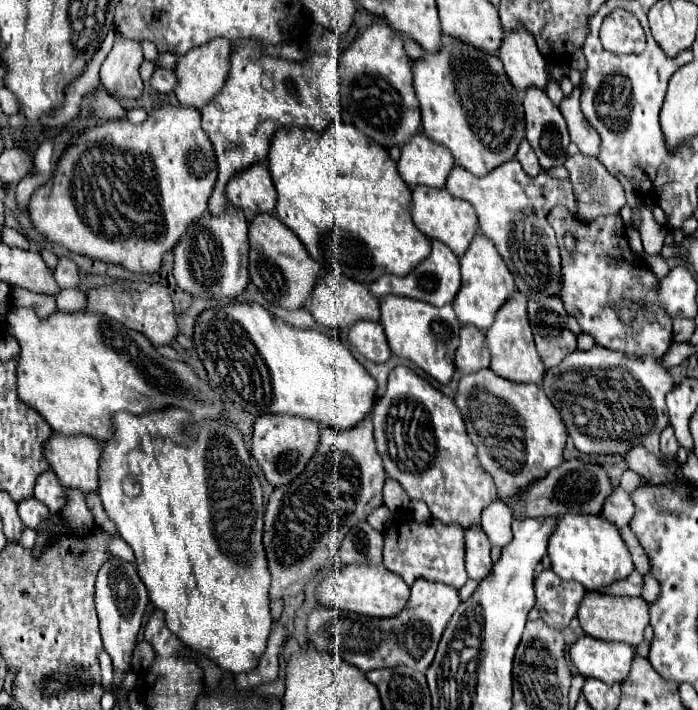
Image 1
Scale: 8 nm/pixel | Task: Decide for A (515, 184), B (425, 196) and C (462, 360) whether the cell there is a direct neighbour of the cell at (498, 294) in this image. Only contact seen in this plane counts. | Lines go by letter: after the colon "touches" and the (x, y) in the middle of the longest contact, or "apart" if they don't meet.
A: touches (500, 257)
B: touches (470, 244)
C: touches (473, 325)

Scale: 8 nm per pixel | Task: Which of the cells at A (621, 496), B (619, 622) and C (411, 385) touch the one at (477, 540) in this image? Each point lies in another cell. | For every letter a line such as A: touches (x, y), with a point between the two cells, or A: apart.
A: apart
B: apart
C: touches (471, 525)

